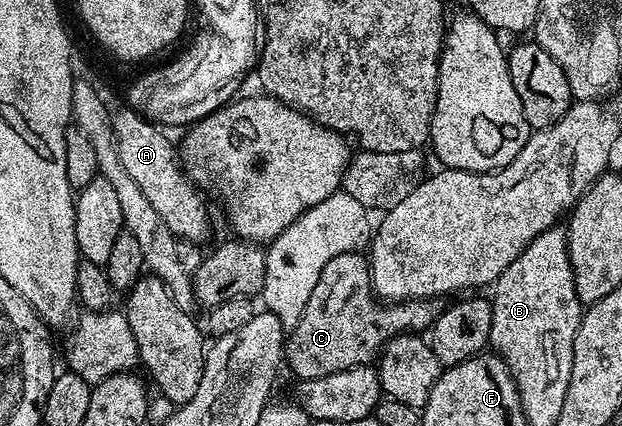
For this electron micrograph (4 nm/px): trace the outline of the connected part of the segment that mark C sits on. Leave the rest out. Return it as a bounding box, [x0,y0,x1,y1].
[284,251,435,381]

